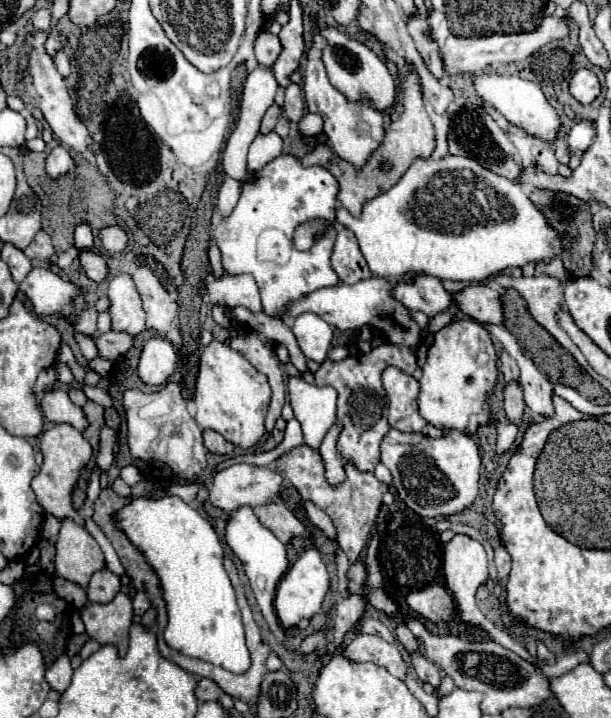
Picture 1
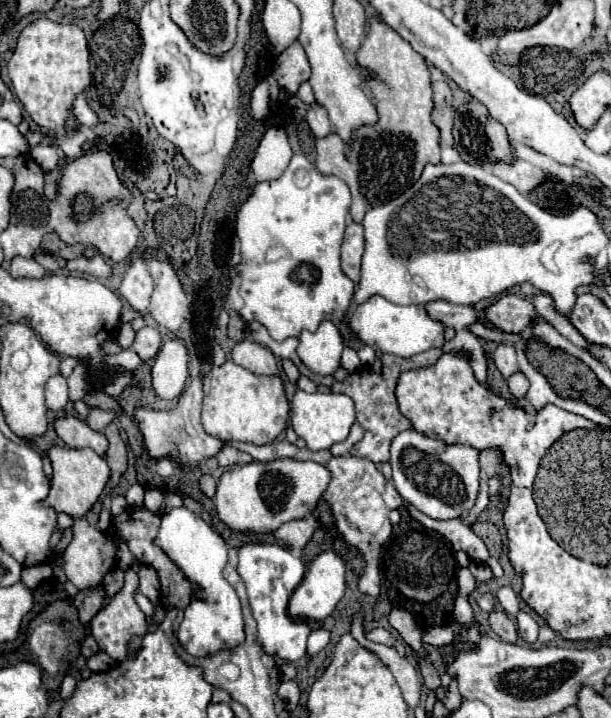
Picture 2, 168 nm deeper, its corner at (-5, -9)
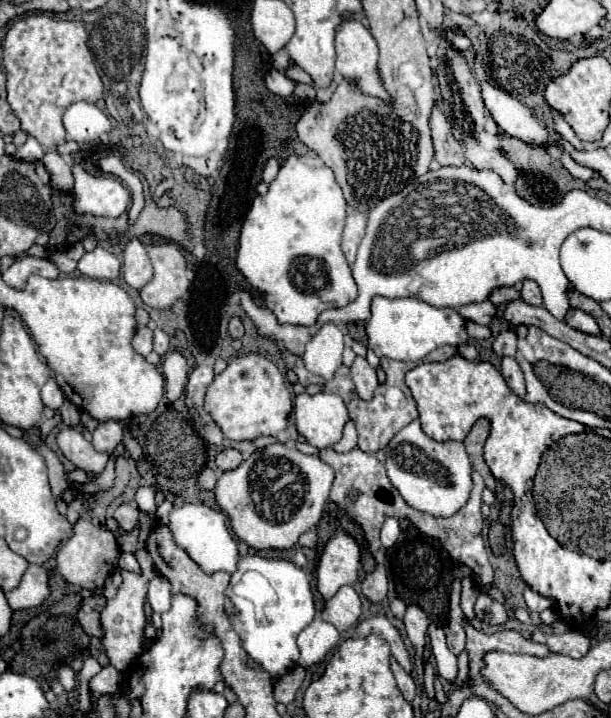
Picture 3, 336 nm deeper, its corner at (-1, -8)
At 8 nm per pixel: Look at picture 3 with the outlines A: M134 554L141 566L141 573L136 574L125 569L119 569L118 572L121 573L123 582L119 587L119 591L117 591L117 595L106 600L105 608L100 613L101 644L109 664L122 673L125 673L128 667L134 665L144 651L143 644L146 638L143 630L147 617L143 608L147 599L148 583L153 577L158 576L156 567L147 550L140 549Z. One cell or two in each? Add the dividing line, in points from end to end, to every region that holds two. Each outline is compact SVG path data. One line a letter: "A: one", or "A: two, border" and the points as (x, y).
A: one

